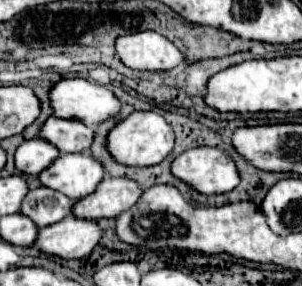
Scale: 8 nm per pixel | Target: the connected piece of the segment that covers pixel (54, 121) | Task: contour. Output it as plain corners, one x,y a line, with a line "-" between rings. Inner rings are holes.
49,117
39,129
39,137
57,147
61,153
87,151
93,141
93,133
95,131
83,125
81,121
69,121
57,117

